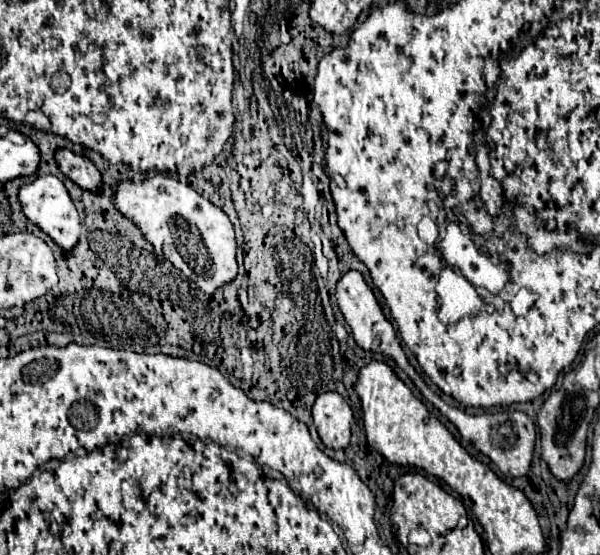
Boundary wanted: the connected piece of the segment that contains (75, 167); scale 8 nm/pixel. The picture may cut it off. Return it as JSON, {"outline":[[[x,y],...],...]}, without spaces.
{"outline":[[[61,147],[55,151],[55,161],[63,175],[67,175],[71,181],[75,181],[83,189],[97,189],[101,183],[101,175],[97,167],[83,155]]]}

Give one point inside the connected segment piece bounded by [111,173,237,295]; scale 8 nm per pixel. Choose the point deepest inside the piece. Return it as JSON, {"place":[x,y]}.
{"place":[196,236]}

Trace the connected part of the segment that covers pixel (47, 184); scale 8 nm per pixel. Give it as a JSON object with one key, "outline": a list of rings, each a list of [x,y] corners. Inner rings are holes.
{"outline":[[[39,175],[31,183],[25,183],[19,189],[19,203],[21,203],[25,217],[37,227],[41,227],[41,231],[45,231],[59,247],[63,247],[65,251],[75,247],[75,243],[79,241],[79,233],[81,233],[79,215],[77,215],[73,201],[69,199],[65,185],[55,175]]]}

